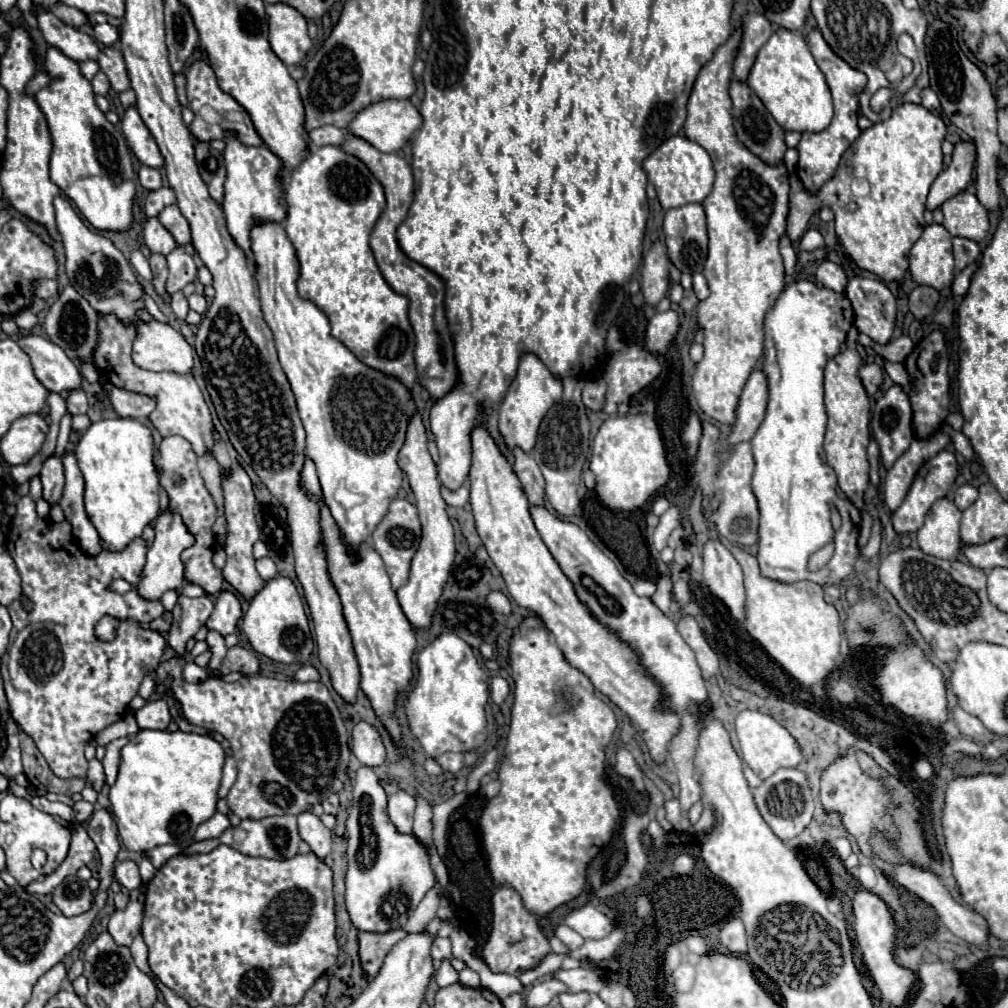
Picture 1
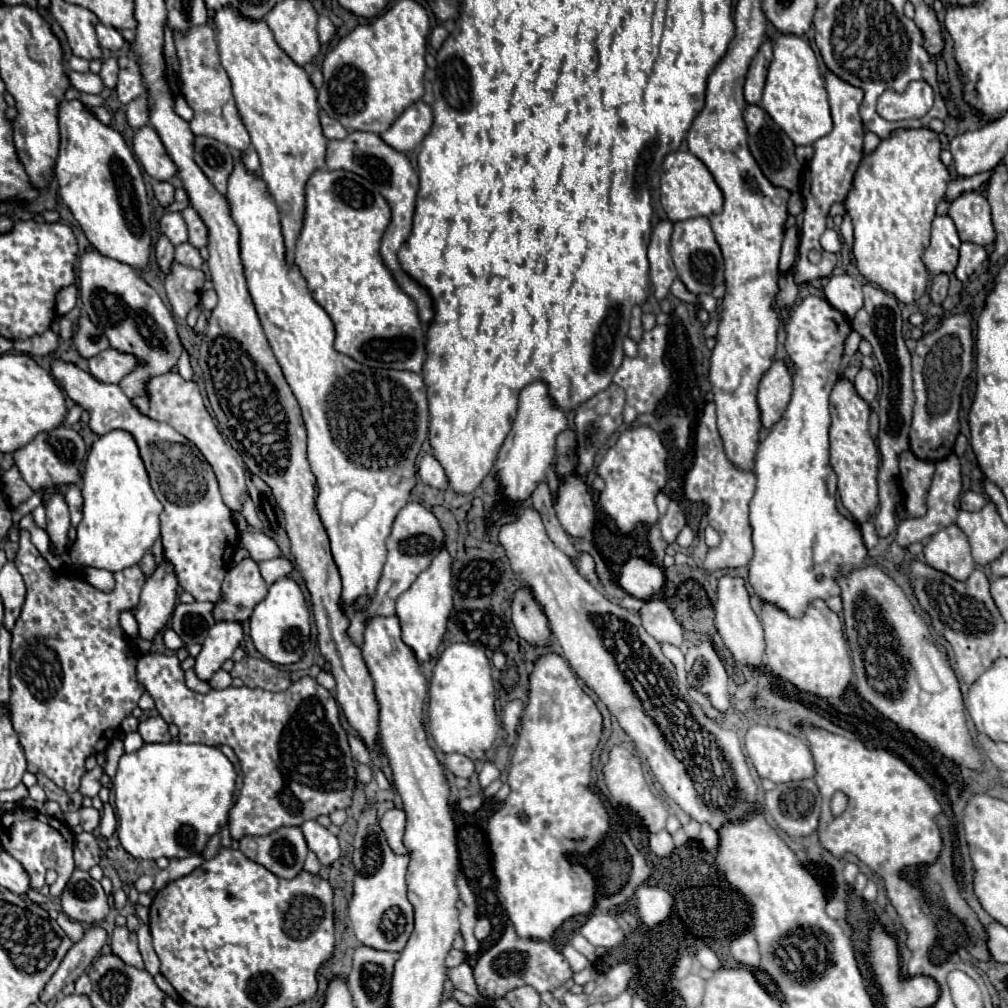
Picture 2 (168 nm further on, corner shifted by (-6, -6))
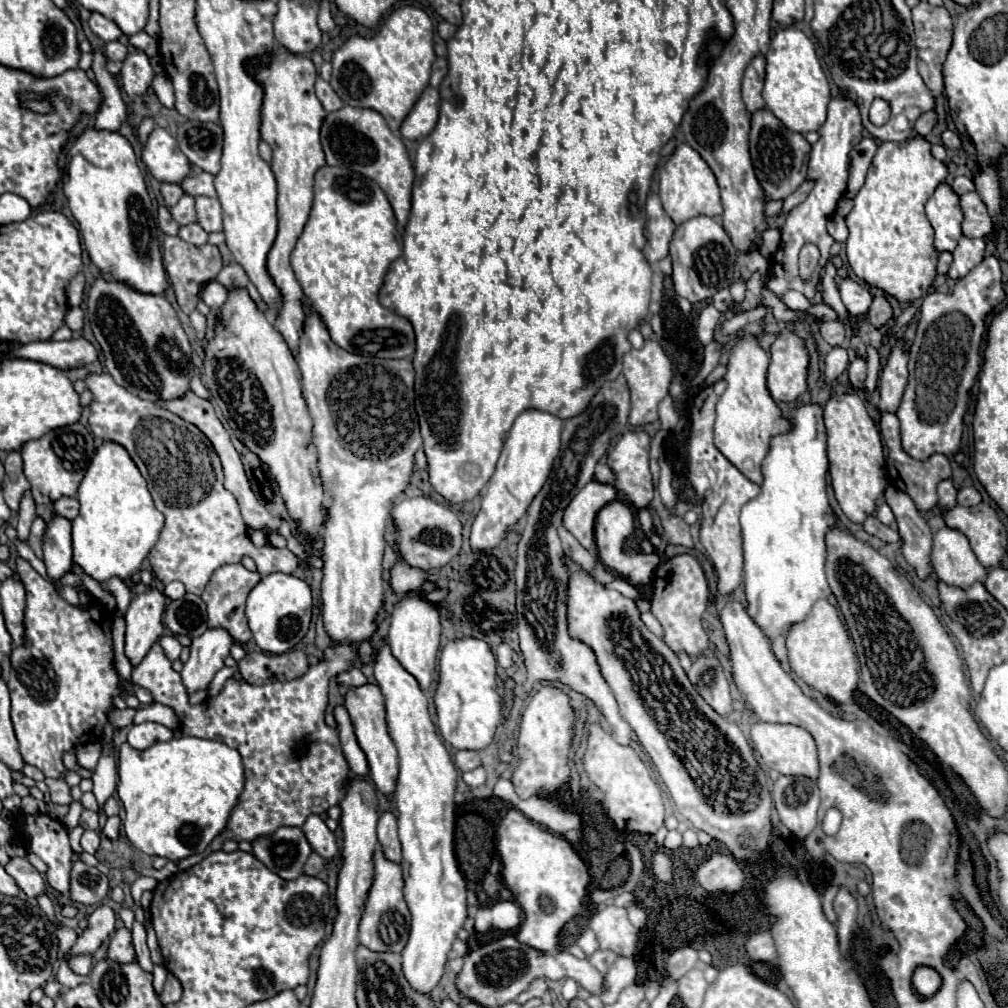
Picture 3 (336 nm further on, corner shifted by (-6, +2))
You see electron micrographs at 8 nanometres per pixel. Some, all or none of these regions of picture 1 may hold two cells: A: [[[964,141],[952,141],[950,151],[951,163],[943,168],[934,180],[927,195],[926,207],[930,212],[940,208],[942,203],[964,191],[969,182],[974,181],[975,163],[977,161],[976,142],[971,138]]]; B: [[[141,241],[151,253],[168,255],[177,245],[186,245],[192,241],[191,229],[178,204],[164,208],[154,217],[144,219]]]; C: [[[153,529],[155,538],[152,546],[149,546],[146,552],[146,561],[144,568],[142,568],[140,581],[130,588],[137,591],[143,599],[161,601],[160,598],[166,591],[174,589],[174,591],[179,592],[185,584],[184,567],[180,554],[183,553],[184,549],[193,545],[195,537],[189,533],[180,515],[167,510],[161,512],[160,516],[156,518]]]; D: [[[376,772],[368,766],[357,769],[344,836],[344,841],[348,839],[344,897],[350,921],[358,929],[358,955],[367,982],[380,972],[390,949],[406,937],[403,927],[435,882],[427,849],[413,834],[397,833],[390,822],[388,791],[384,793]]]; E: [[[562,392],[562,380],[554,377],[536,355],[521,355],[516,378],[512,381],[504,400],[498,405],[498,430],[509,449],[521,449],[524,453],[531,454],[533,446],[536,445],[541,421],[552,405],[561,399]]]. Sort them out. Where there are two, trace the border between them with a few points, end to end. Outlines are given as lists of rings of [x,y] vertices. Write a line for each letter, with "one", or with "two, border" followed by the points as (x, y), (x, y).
A: one
B: two, border (157, 216), (160, 223), (177, 244)
C: one
D: two, border (402, 928), (394, 928), (385, 932), (358, 932)
E: one

